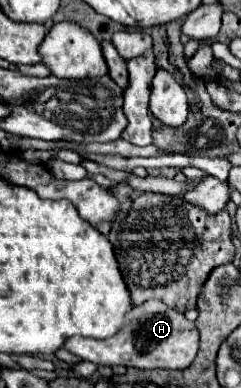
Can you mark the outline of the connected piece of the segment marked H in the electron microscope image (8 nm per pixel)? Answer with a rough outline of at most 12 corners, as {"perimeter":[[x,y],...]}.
{"perimeter":[[158,299],[134,307],[104,341],[64,347],[94,365],[182,371],[198,329]]}

